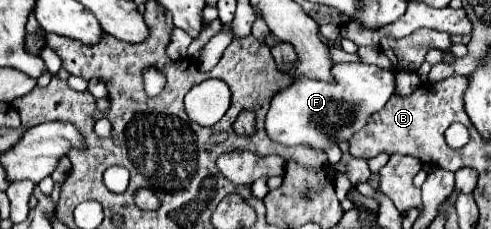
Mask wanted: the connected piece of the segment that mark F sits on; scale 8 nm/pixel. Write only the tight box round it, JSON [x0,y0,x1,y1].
[265,62,395,152]

